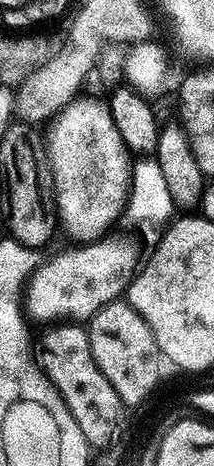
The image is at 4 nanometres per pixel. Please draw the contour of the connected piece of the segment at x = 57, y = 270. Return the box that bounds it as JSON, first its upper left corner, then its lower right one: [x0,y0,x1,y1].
[24,241,140,320]

